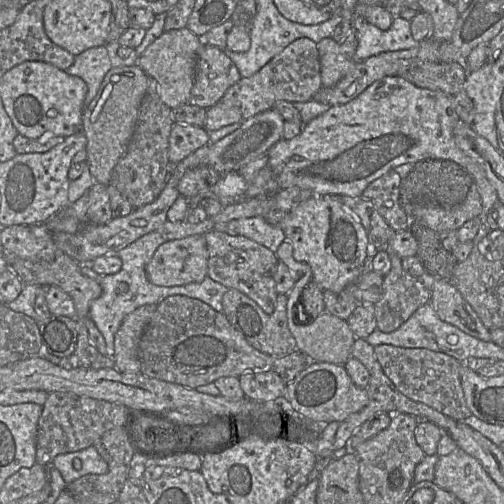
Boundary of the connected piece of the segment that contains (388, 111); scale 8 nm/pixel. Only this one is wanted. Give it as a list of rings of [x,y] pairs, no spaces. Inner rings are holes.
[[[385,76],[351,101],[330,106],[326,112],[305,123],[296,137],[276,142],[267,152],[268,166],[280,189],[296,186],[311,190],[315,195],[361,196],[372,181],[397,166],[428,158],[451,160],[471,175],[481,196],[479,219],[487,223],[486,215],[498,200],[497,192],[481,166],[457,146],[453,129],[458,120],[452,101],[443,92],[418,87],[400,76]]]

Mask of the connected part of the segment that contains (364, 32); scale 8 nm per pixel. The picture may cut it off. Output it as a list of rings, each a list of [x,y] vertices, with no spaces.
[[[404,8],[399,16],[395,16],[388,30],[380,30],[368,23],[363,16],[356,16],[353,27],[357,33],[358,44],[354,59],[364,61],[380,53],[418,47],[420,42],[413,38],[411,32],[411,21],[418,12],[419,9]]]

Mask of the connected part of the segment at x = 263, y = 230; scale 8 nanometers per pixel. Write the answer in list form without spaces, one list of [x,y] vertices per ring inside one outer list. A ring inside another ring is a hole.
[[[262,216],[234,219],[214,226],[216,231],[229,235],[245,236],[276,252],[279,245],[286,239],[279,225],[272,225]]]

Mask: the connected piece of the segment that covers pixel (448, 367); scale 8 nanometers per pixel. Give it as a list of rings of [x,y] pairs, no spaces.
[[[389,344],[375,346],[374,354],[385,375],[406,397],[424,403],[456,421],[463,421],[472,415],[466,405],[461,385],[463,362],[442,352]]]

